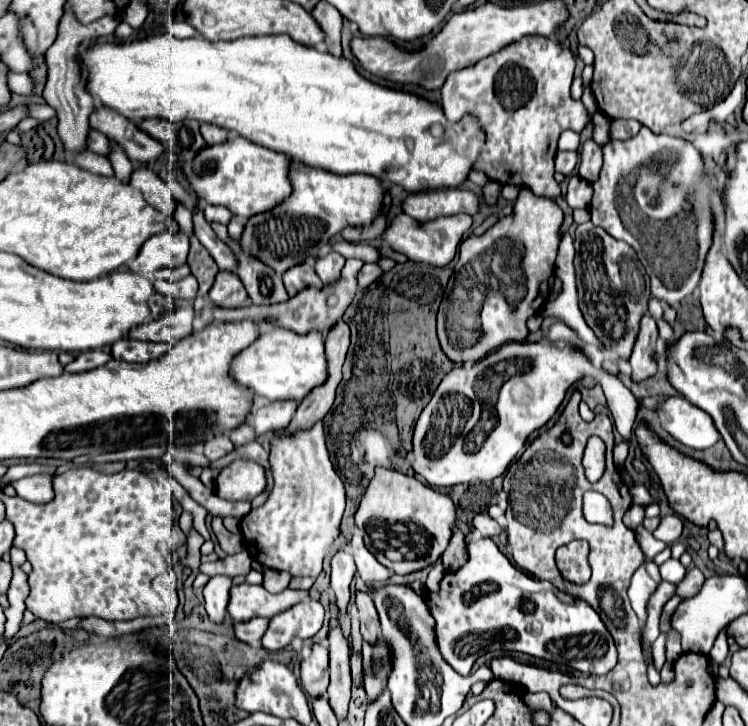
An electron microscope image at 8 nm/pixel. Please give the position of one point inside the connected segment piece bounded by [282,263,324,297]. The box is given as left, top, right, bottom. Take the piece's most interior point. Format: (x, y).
(298, 278)

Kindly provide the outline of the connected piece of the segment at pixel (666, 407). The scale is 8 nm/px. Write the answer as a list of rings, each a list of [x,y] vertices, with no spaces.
[[[672,395],[658,403],[654,413],[658,415],[662,429],[686,447],[708,449],[720,439],[710,415],[680,395]]]

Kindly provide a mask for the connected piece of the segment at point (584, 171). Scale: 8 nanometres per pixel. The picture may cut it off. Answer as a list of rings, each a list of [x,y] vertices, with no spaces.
[[[589,139],[582,145],[578,173],[582,179],[594,183],[594,179],[598,179],[600,167],[602,167],[602,147]]]

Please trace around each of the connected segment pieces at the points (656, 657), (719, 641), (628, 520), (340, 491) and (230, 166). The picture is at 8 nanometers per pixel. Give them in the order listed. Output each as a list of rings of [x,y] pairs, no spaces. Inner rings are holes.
[[[660,635],[652,645],[652,663],[656,669],[664,665],[664,643],[666,643],[666,635]]]
[[[724,631],[716,637],[716,643],[714,643],[712,651],[710,651],[710,657],[712,657],[716,663],[722,663],[722,661],[728,657],[728,643],[726,643]]]
[[[633,504],[623,516],[623,523],[626,523],[628,529],[636,529],[644,519],[644,507]]]
[[[316,421],[308,429],[298,429],[292,435],[274,435],[270,443],[270,469],[274,475],[274,489],[268,495],[268,499],[252,509],[242,521],[240,531],[246,543],[252,545],[254,559],[268,569],[276,571],[288,571],[294,577],[318,577],[322,571],[322,561],[326,555],[328,545],[332,539],[338,539],[340,535],[340,521],[346,509],[346,493],[344,483],[334,471],[334,465],[330,461],[326,439],[324,439],[324,421]]]
[[[232,137],[220,145],[204,147],[194,155],[194,159],[180,161],[180,169],[200,201],[222,205],[230,209],[232,215],[244,219],[258,211],[268,211],[274,203],[280,203],[290,195],[292,187],[286,181],[288,165],[290,159],[284,153],[260,147],[244,137]]]

